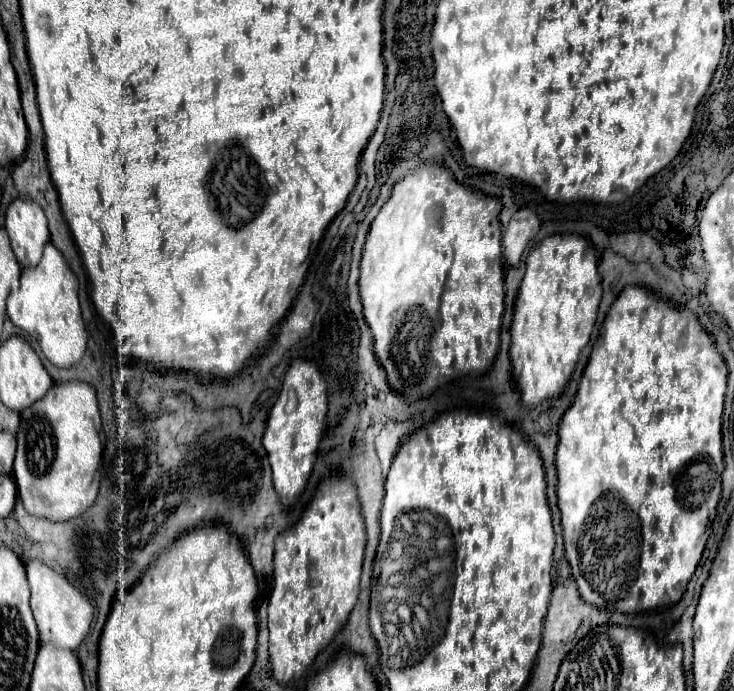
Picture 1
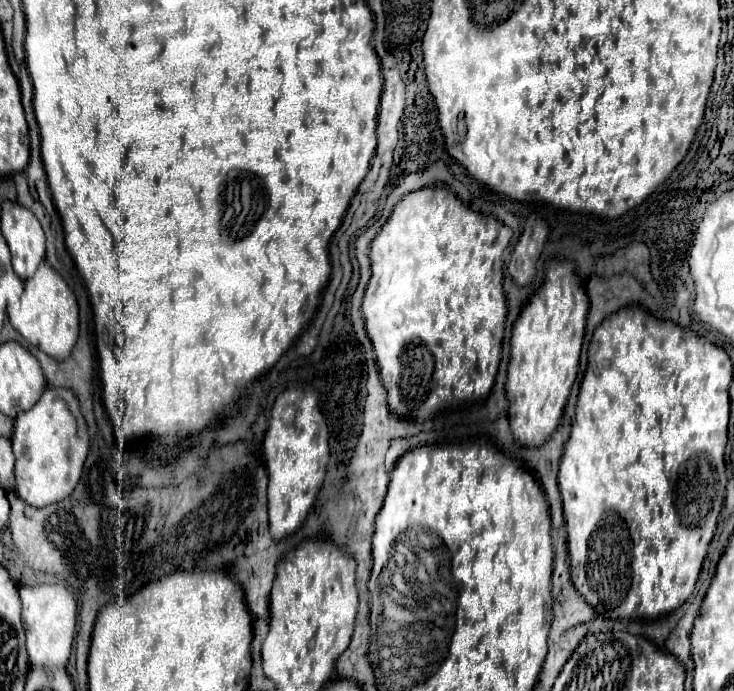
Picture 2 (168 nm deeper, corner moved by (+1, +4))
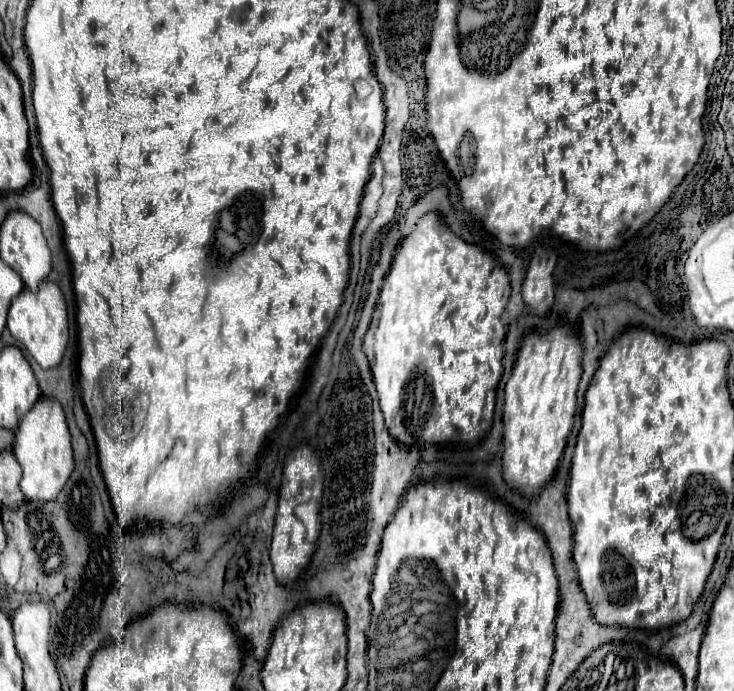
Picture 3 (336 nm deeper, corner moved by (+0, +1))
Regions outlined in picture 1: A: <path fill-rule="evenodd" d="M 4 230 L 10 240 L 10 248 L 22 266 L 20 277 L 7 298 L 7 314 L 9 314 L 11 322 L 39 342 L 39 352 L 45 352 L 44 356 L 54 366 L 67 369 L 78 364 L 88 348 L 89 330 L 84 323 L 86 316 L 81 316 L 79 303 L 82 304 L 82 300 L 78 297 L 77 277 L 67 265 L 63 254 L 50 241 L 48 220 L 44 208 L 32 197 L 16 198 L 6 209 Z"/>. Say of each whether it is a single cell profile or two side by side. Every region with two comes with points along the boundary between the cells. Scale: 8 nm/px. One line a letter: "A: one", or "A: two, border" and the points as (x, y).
A: two, border (49, 241), (43, 246), (41, 257), (36, 264), (22, 267)

